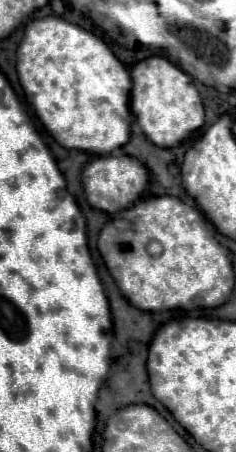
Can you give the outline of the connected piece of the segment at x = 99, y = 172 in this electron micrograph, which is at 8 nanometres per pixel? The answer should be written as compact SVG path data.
M129 155L97 157L83 171L83 187L85 187L89 205L95 209L101 209L105 213L119 213L119 211L131 207L141 197L141 193L145 189L145 179L147 179L147 169L143 167L143 163L139 163L137 159L133 159Z

